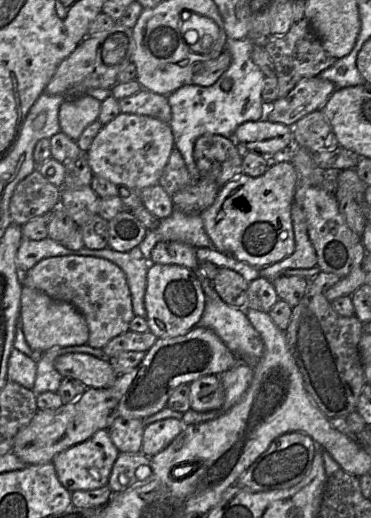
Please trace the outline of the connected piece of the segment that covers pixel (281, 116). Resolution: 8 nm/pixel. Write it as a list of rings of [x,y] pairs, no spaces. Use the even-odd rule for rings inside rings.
[[[318,76],[302,79],[285,97],[267,107],[264,119],[292,127],[307,114],[319,110],[335,90],[332,82]]]

